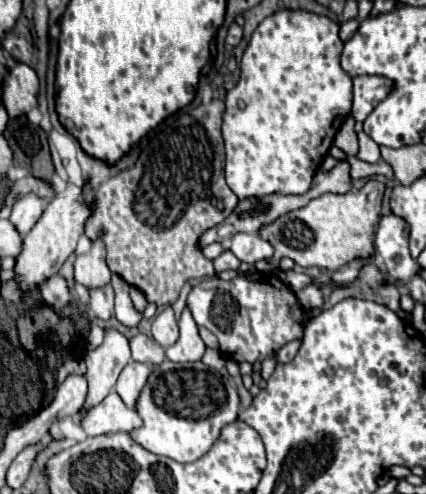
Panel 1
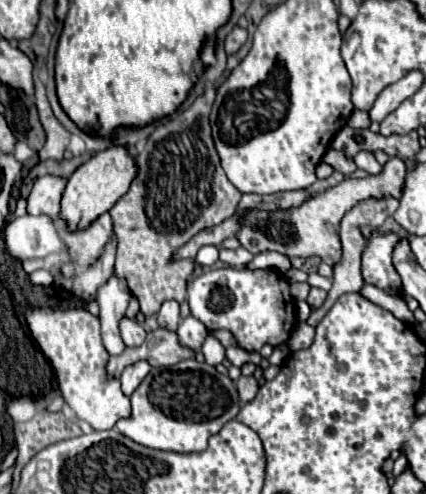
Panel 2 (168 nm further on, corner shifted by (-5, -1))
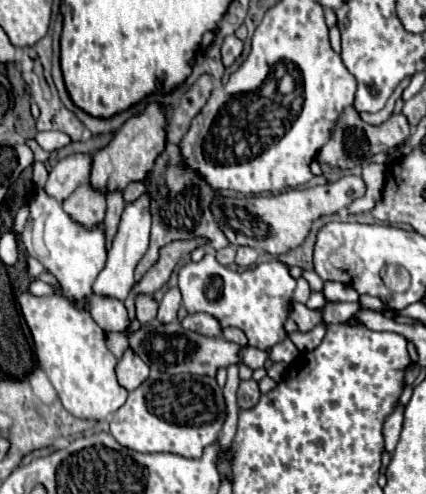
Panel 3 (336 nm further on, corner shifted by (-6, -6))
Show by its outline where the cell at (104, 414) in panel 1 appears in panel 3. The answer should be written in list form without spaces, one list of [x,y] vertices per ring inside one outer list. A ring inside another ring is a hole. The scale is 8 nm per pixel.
[[[24,293],[18,301],[36,345],[38,363],[54,385],[64,409],[78,419],[98,423],[116,413],[126,403],[128,391],[120,387],[116,379],[118,361],[104,343],[106,333],[98,327],[90,313],[72,307],[72,303],[60,295],[36,297]]]

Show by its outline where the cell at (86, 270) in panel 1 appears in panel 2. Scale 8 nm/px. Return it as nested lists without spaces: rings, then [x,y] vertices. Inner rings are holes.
[[[109,212],[101,214],[89,228],[85,230],[69,230],[65,226],[65,220],[59,216],[57,218],[57,228],[61,240],[67,244],[71,258],[79,266],[91,266],[103,252],[105,244],[111,240],[113,232],[113,222]]]

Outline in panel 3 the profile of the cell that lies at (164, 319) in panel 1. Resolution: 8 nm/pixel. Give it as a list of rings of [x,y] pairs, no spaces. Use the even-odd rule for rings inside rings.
[[[170,289],[170,291],[162,297],[162,301],[160,301],[158,321],[160,321],[160,323],[170,323],[170,321],[174,321],[180,305],[182,305],[180,291],[178,291],[178,289]]]

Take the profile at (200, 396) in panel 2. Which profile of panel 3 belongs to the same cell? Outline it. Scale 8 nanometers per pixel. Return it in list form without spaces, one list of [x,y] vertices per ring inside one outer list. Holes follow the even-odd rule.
[[[162,373],[160,377],[148,377],[128,395],[126,405],[110,419],[110,433],[120,445],[140,453],[164,451],[182,457],[200,457],[204,447],[218,439],[224,421],[226,401],[214,377]]]

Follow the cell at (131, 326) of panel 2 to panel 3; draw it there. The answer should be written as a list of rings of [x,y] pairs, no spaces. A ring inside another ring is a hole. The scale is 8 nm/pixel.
[[[92,295],[88,311],[106,333],[122,333],[130,337],[130,319],[122,301]]]

